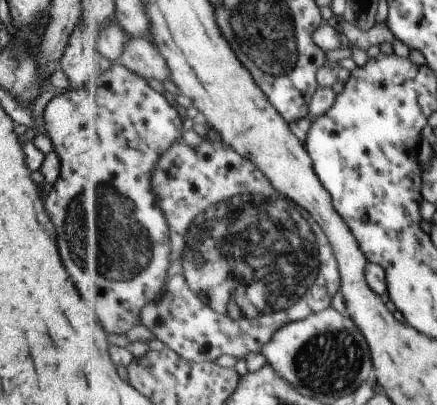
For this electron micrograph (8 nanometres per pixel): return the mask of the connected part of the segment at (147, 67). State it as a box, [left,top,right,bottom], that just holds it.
[119,34,171,81]

